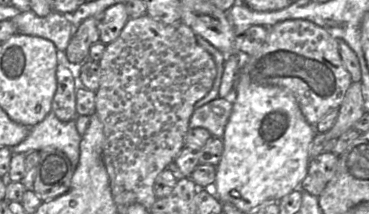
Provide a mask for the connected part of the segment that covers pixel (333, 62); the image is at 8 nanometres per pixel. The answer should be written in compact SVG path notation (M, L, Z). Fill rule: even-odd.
M304 19L278 22L267 28L267 37L259 51L244 57L236 82L275 86L290 93L305 120L311 125L328 112L339 108L352 80L338 51L338 40L326 29Z

